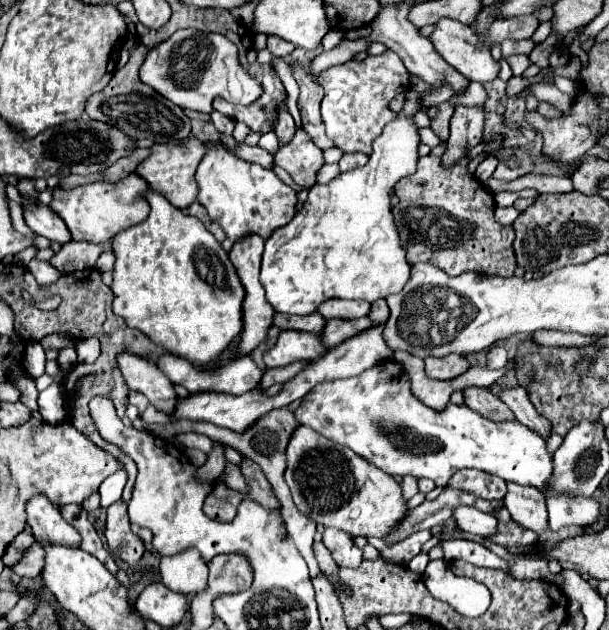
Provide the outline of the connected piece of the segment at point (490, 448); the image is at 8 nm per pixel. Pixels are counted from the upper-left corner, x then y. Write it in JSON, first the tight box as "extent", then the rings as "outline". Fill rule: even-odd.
{"extent":[295,361,551,491],"outline":[[[395,361],[379,363],[349,379],[317,385],[303,397],[303,405],[295,415],[301,425],[351,447],[393,477],[427,477],[437,487],[447,487],[455,471],[479,469],[501,477],[505,483],[531,485],[539,491],[549,487],[551,453],[535,431],[517,421],[489,421],[467,405],[449,403],[443,411],[433,411],[411,393],[409,375]]]}

